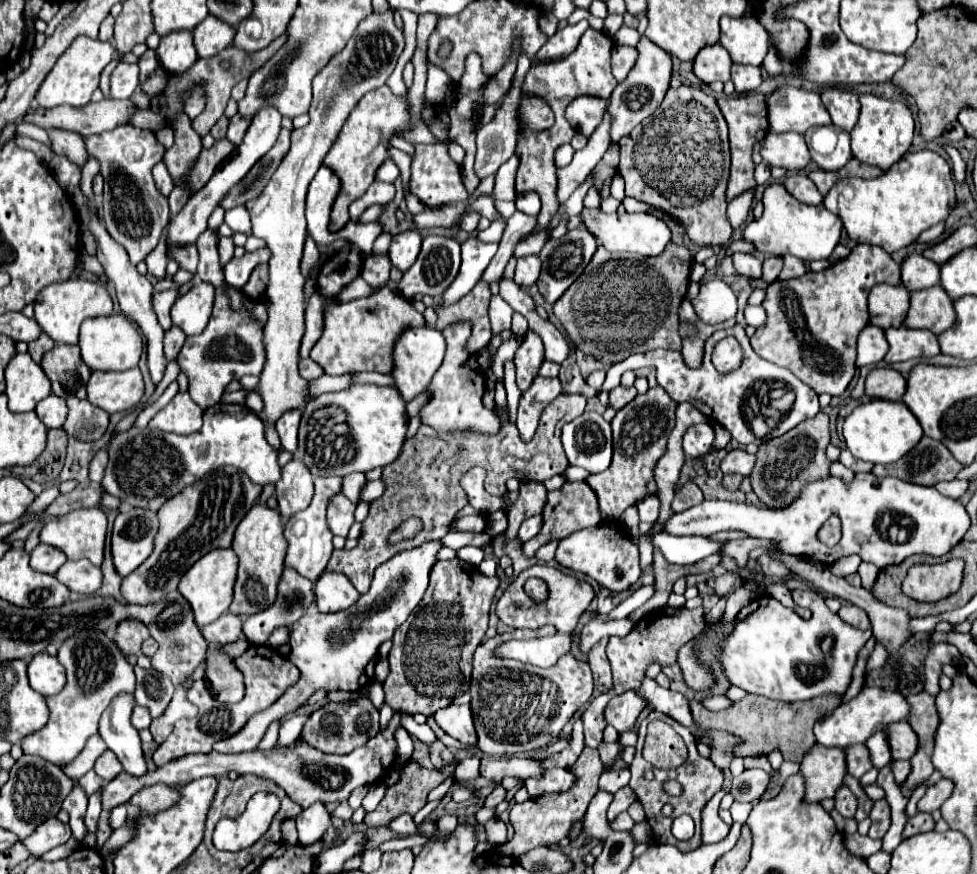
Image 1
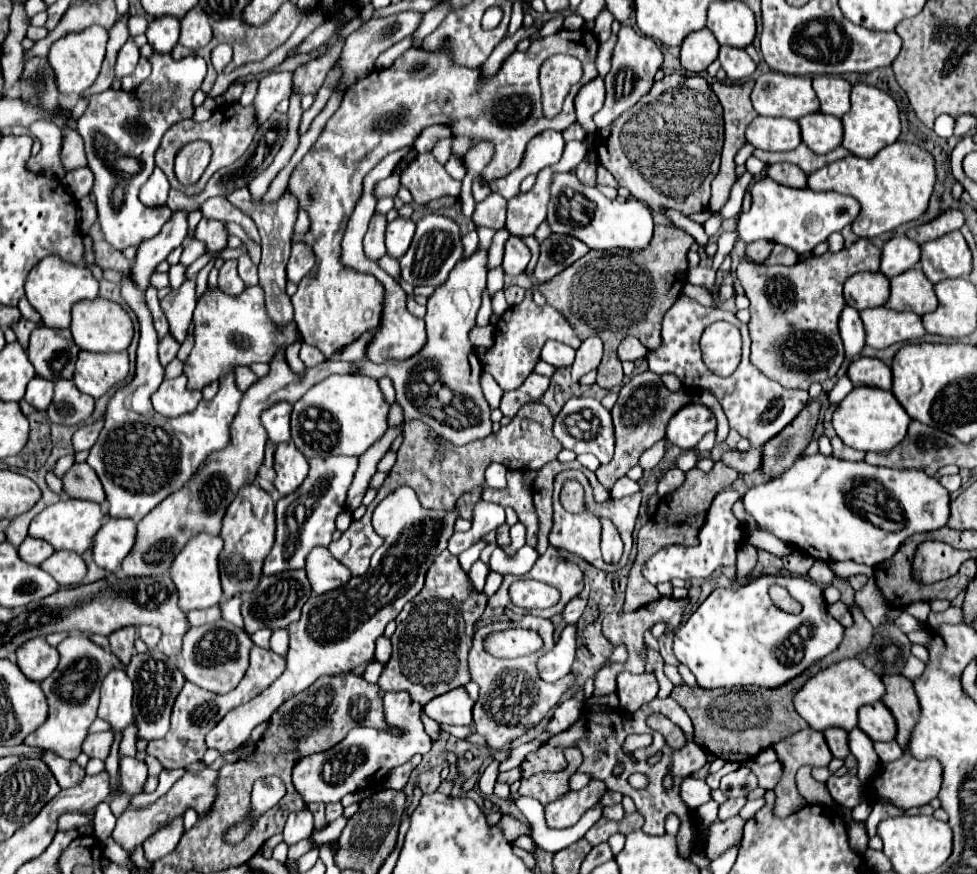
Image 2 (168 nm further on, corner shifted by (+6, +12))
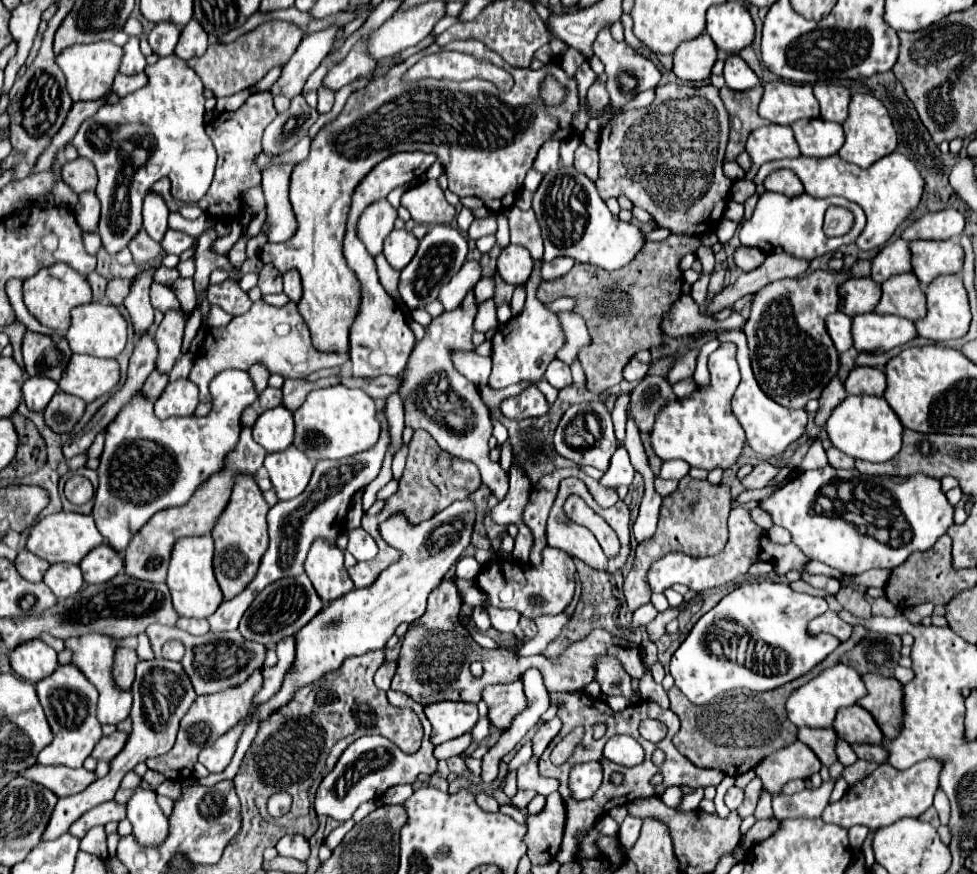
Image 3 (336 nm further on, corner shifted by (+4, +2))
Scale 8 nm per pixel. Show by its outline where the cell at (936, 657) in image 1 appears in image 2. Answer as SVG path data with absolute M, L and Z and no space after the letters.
M911 656L911 658L907 660L907 664L905 664L903 676L907 676L909 680L915 680L917 676L921 676L921 674L923 674L923 670L925 670L925 664L923 664L919 658Z

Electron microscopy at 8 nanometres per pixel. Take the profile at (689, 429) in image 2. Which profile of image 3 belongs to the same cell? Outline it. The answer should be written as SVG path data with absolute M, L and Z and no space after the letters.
M721 344L707 360L711 380L707 386L699 386L693 394L685 398L675 398L667 402L655 416L655 426L651 430L651 448L665 460L685 460L693 468L703 468L711 472L713 468L729 470L737 464L745 444L745 432L731 410L731 398L739 384L739 366L735 362L735 344Z

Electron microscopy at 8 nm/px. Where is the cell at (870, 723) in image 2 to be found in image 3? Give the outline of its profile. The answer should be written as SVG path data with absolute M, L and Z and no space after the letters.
M847 706L843 710L839 710L839 714L835 716L835 722L833 722L833 730L835 734L849 742L849 744L855 744L855 742L869 742L869 744L881 744L883 740L883 734L879 730L879 726L875 724L873 716L861 708L861 706Z

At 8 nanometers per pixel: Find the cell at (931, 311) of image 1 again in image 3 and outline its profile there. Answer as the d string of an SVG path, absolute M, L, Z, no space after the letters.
M913 272L895 274L895 278L881 284L881 290L883 290L883 296L881 296L879 304L875 306L877 314L895 314L895 316L901 316L901 318L907 318L907 320L913 320L913 322L925 316L925 312L927 312L925 292L919 288L919 282L917 282Z

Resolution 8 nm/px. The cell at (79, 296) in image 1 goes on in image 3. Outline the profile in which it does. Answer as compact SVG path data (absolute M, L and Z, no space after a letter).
M53 264L49 268L41 268L35 276L23 282L23 302L43 326L65 332L71 324L71 310L75 306L91 302L91 286L87 284L85 276L81 276L67 264Z

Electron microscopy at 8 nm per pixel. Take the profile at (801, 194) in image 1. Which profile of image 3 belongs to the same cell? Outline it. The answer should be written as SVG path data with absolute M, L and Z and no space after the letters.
M781 168L781 170L773 170L765 178L765 190L779 192L785 196L799 196L799 194L803 194L803 184L791 170Z

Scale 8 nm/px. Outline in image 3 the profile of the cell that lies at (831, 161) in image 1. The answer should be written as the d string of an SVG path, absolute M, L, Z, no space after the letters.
M821 118L799 120L791 124L799 150L803 156L827 158L839 152L845 142L843 128L837 122L827 122Z

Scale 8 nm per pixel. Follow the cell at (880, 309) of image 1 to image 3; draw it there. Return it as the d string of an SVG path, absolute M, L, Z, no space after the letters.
M851 278L839 286L841 312L847 316L857 316L863 312L873 312L881 298L881 288L871 278Z

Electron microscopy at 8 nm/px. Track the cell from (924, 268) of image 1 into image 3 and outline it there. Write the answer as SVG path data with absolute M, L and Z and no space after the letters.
M895 240L887 244L873 260L871 260L871 278L877 284L883 284L887 278L911 272L911 252L905 240Z

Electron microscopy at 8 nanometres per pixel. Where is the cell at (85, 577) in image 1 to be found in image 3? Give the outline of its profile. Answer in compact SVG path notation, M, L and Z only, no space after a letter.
M53 564L43 576L43 582L51 588L51 592L63 600L75 596L83 586L83 576L79 566L73 564Z

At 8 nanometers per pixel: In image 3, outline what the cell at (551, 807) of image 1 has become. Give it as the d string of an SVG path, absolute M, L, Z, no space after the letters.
M517 790L517 794L511 798L511 804L517 806L519 810L525 810L535 794L537 794L535 790Z

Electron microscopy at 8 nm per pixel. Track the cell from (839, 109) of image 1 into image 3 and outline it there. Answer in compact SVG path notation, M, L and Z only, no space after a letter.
M815 84L813 92L815 92L815 98L819 100L823 120L831 120L831 122L839 122L839 124L845 122L847 106L851 100L851 94L845 86Z

